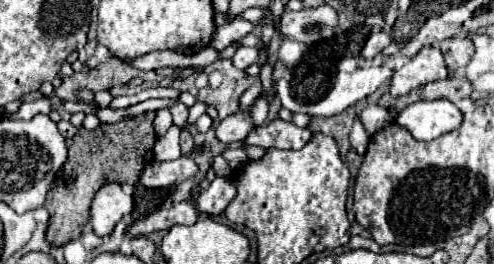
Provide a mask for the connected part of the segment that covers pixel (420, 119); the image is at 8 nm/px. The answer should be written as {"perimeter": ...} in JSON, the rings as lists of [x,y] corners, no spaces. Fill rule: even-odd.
{"perimeter":[[[418,100],[398,112],[394,122],[416,140],[434,140],[456,130],[462,122],[462,112],[448,100]]]}

